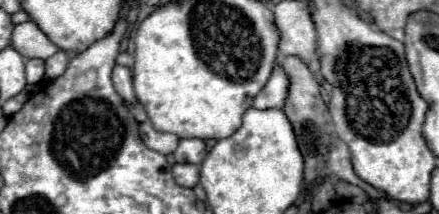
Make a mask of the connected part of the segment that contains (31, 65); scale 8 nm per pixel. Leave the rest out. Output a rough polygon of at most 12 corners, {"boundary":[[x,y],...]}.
{"boundary":[[25,59],[27,83],[45,77],[45,61]]}

